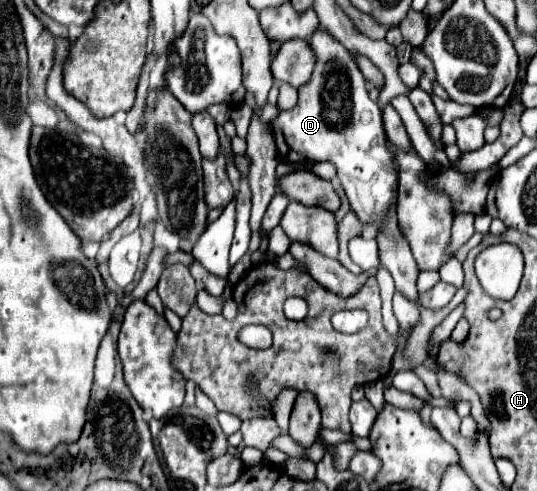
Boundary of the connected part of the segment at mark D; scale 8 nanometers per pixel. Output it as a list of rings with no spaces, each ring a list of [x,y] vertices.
[[[321,29],[313,33],[311,45],[317,53],[317,65],[309,85],[301,85],[299,103],[289,111],[281,111],[267,123],[267,129],[275,139],[281,161],[331,161],[351,211],[363,225],[381,231],[389,213],[397,211],[399,173],[393,163],[379,105],[369,99],[365,77],[351,53],[337,39]]]

